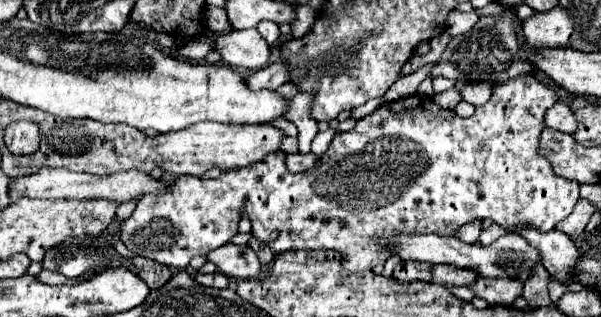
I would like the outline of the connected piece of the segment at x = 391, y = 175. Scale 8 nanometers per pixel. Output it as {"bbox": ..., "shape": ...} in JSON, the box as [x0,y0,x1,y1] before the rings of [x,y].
{"bbox":[120,76,580,272],"shape":[[[520,76],[520,78],[510,78],[510,80],[498,80],[494,90],[492,90],[492,98],[484,104],[478,106],[476,112],[470,118],[460,118],[454,110],[446,110],[442,106],[438,106],[430,96],[422,96],[422,94],[412,94],[408,98],[402,98],[398,102],[388,102],[382,104],[378,110],[374,110],[372,114],[360,118],[356,122],[356,126],[348,132],[336,134],[334,140],[330,142],[328,150],[320,156],[320,160],[316,162],[314,168],[302,172],[302,174],[292,174],[286,170],[284,166],[284,154],[276,154],[274,158],[266,158],[266,162],[260,162],[258,166],[248,166],[242,170],[230,170],[230,172],[222,172],[218,178],[212,180],[202,180],[202,178],[186,178],[180,176],[176,182],[172,182],[172,192],[170,194],[158,194],[158,198],[142,198],[142,202],[136,204],[132,216],[128,220],[122,222],[120,226],[120,240],[126,244],[126,248],[138,256],[156,260],[168,268],[176,268],[176,270],[184,270],[188,266],[188,262],[194,256],[204,256],[210,250],[228,244],[236,234],[238,234],[238,220],[240,220],[240,208],[246,208],[248,218],[252,220],[252,234],[262,240],[272,252],[280,254],[280,252],[288,252],[288,250],[298,250],[298,248],[330,248],[330,250],[338,250],[344,256],[344,266],[350,272],[362,272],[362,270],[372,270],[378,264],[384,264],[386,258],[382,258],[382,254],[378,254],[378,250],[374,250],[374,246],[370,246],[370,238],[374,238],[374,234],[444,234],[444,236],[452,236],[454,230],[470,220],[484,220],[490,218],[494,222],[498,222],[500,226],[504,226],[506,230],[512,230],[516,224],[532,224],[542,232],[550,232],[554,230],[554,226],[564,220],[574,204],[578,202],[578,192],[580,192],[580,184],[562,176],[556,176],[550,162],[546,162],[546,158],[538,158],[538,138],[540,132],[544,128],[544,114],[550,106],[554,106],[558,102],[558,96],[554,90],[546,88],[544,84],[540,84],[536,78],[530,76]]]}

